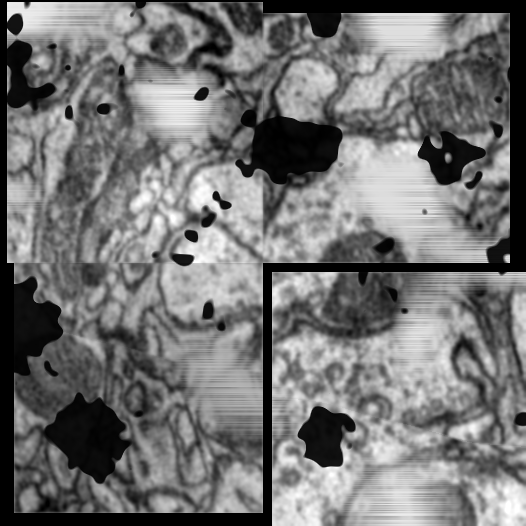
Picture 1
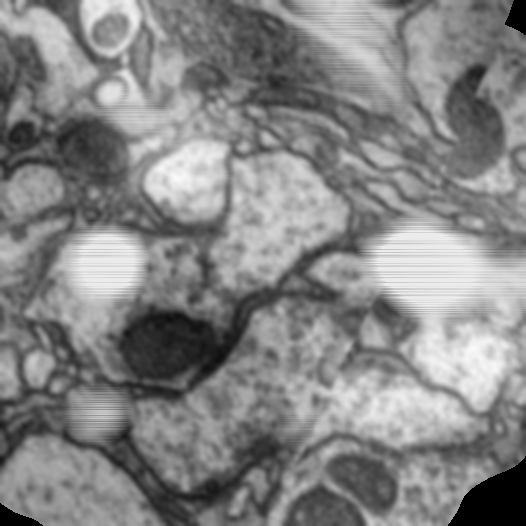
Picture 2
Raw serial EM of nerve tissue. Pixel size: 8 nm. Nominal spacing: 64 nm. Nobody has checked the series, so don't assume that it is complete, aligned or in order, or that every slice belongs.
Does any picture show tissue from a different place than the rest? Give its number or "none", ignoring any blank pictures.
none

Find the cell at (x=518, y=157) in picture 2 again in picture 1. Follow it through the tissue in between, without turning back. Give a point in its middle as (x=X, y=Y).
(x=21, y=451)

